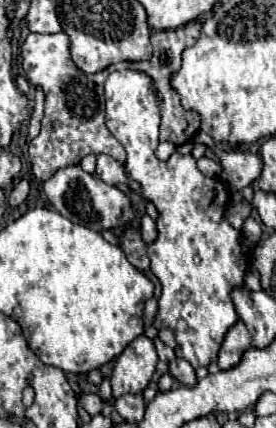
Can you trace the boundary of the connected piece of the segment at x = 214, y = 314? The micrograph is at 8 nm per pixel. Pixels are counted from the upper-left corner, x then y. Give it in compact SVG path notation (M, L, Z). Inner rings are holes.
M122 69L110 73L106 87L106 125L110 133L124 145L126 149L126 163L124 171L126 175L140 183L142 195L154 203L160 217L156 221L158 237L148 245L148 257L150 257L150 271L158 277L162 283L162 293L158 299L158 313L156 313L156 329L168 327L176 335L176 351L180 357L184 357L194 369L208 367L208 363L216 361L220 345L224 341L224 335L228 329L238 321L238 315L234 311L234 303L230 299L230 291L244 283L244 273L248 269L250 259L242 253L242 233L236 231L226 219L224 219L224 207L228 203L228 189L206 175L200 173L196 167L196 159L192 155L172 153L168 161L160 161L156 157L156 145L158 145L158 127L160 127L160 99L154 89L154 81L148 73L134 71L134 69ZM184 321L186 327L178 327L178 323Z

